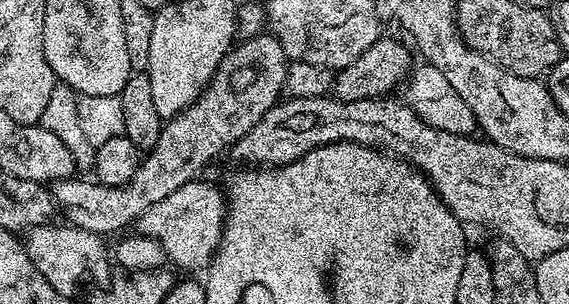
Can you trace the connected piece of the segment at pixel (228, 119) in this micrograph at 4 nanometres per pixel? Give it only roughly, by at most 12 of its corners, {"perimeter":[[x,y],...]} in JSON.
{"perimeter":[[240,41],[135,176],[60,178],[66,223],[118,235],[280,101],[289,59]]}

